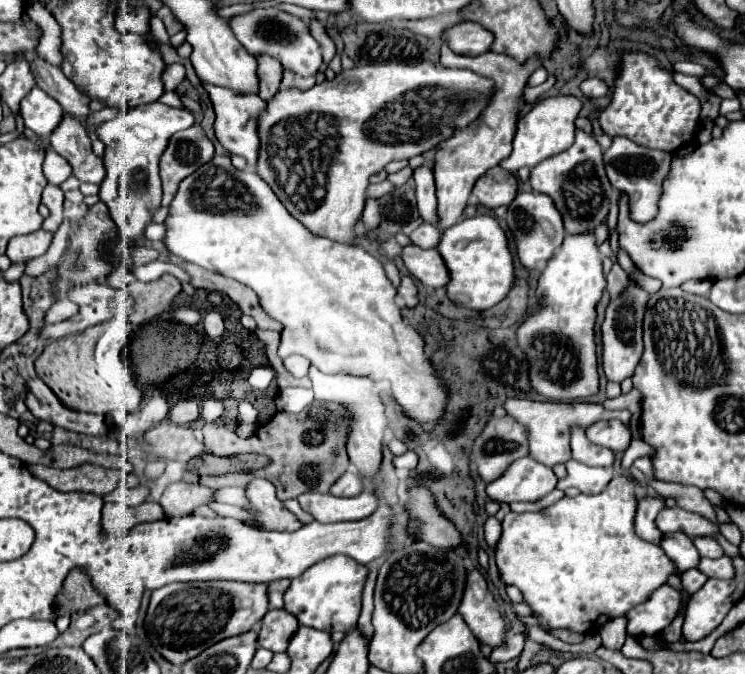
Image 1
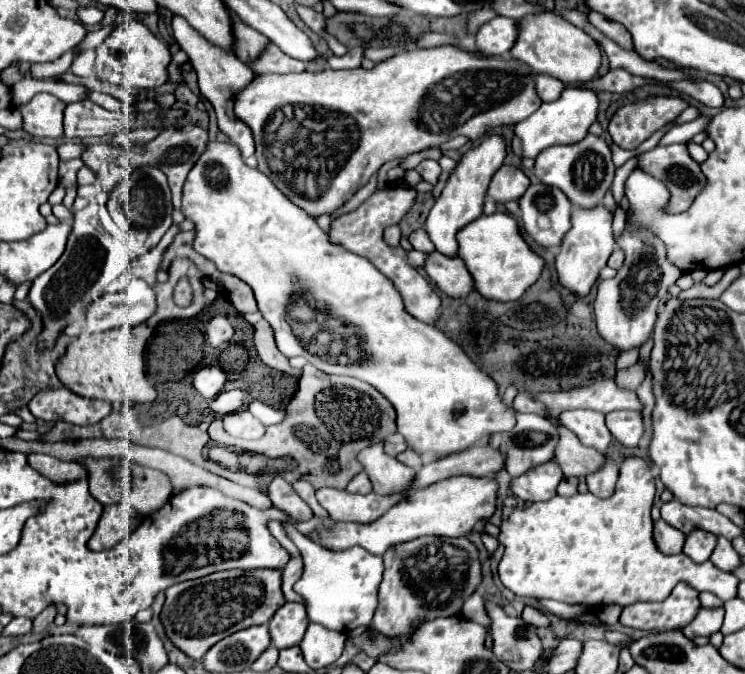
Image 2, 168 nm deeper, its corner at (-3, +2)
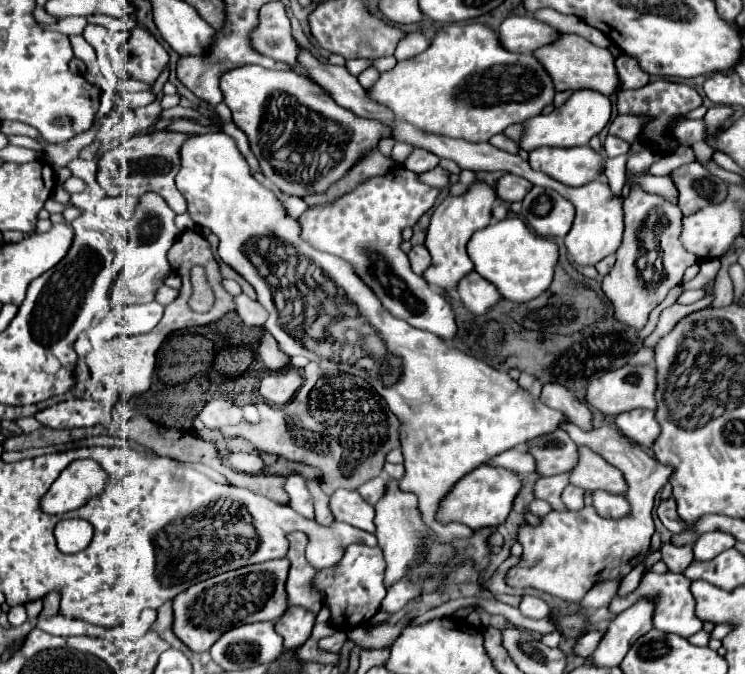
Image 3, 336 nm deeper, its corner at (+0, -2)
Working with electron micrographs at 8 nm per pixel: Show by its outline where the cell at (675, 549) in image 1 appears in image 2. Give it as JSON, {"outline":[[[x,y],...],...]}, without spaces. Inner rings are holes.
{"outline":[[[692,530],[684,540],[682,552],[688,558],[692,558],[694,562],[704,562],[704,560],[710,558],[714,546],[716,546],[716,536],[714,534],[708,534],[704,530]]]}

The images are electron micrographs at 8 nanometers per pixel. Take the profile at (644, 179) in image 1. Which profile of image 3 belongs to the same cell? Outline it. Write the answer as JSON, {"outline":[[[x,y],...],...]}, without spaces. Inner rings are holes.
{"outline":[[[699,162],[685,164],[673,170],[669,176],[679,188],[679,206],[685,216],[727,198],[727,182],[713,176]]]}

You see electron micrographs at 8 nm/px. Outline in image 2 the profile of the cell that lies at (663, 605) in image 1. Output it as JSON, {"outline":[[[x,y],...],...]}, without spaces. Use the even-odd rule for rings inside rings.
{"outline":[[[678,584],[662,602],[636,602],[626,606],[620,624],[640,630],[676,630],[684,628],[700,608],[698,592],[688,584]]]}

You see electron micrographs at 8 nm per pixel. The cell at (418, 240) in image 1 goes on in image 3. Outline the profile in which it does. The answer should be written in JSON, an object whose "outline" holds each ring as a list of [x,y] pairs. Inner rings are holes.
{"outline":[[[413,246],[411,252],[409,252],[409,260],[411,260],[411,266],[413,266],[413,272],[415,274],[423,274],[429,264],[431,264],[431,256],[429,256],[429,250],[425,246]]]}

